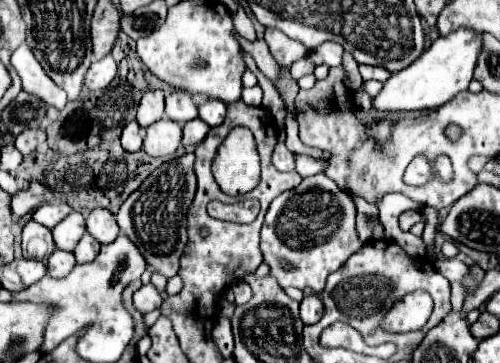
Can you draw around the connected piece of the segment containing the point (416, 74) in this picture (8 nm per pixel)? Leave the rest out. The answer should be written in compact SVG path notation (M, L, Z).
M459 27L449 35L435 39L433 45L427 51L423 51L419 59L415 59L403 71L393 73L391 79L385 81L385 87L373 99L373 105L379 111L423 111L441 107L443 103L451 101L459 91L465 91L467 85L469 91L480 92L483 86L473 78L473 69L479 59L479 49L483 49L483 31L471 27Z

